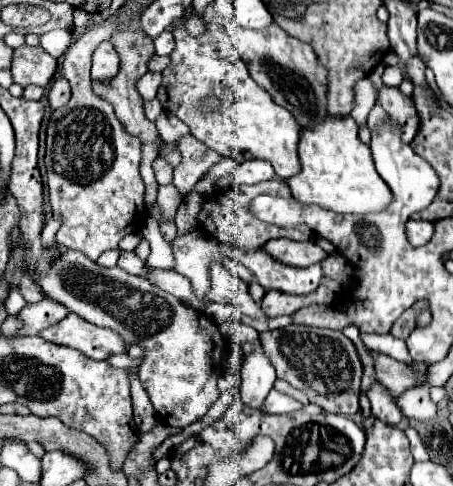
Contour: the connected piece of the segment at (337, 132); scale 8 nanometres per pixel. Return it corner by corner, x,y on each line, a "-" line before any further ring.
351,116
325,118
321,126
301,132
299,142
301,172
287,180
293,198
303,204
317,204
339,214
371,214
385,209
392,201
390,188
377,174
371,150
357,136
357,124

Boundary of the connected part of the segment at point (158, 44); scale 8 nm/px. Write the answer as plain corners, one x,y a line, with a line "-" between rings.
169,30
161,32
153,42
155,42
155,54
159,54
159,56
171,54
171,50
173,50
173,34

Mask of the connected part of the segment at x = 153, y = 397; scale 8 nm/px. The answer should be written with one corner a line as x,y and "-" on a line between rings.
73,250
61,252
39,286
47,298
63,304
69,312
79,314
95,326
107,326
119,332
127,346
141,344
145,348
139,378
157,416
165,424
183,429
199,420
219,398
217,378
223,334
203,312
185,306
173,294
163,292
143,278
123,274
119,266
99,266

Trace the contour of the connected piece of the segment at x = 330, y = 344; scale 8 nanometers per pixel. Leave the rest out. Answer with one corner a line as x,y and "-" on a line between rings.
289,324
285,328
261,332
259,340
263,352
277,370
277,378
305,392
311,404
317,404
331,414
353,416
359,412
359,386
363,366
355,344
343,332

